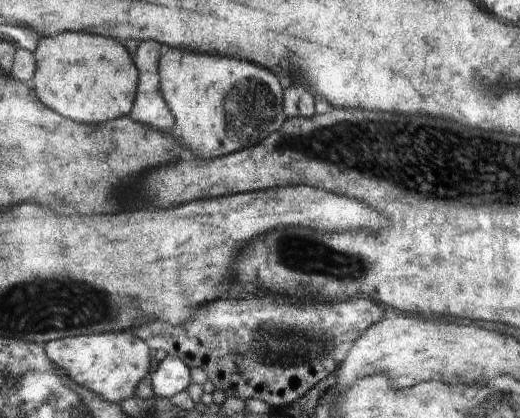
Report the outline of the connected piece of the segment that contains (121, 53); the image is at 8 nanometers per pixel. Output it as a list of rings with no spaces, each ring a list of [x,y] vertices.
[[[62,33],[56,37],[42,37],[35,57],[38,65],[33,81],[36,83],[36,93],[40,93],[40,99],[50,109],[56,109],[60,115],[72,117],[80,123],[108,123],[132,115],[139,97],[141,72],[136,67],[130,51],[120,41],[90,33]]]

